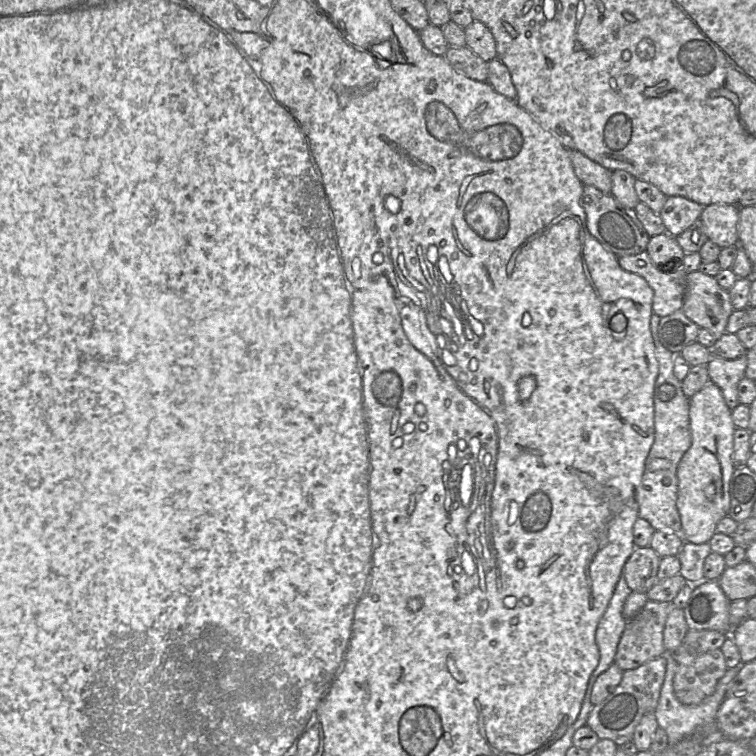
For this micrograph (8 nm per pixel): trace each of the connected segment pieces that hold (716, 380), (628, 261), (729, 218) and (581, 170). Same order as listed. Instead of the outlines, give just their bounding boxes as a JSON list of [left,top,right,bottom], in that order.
[[707,354,746,410],[618,251,688,317],[699,204,739,248],[569,151,612,193]]

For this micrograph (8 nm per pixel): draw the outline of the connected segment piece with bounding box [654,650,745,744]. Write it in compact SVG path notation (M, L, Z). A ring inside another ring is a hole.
M665 650L661 656L666 658L667 667L664 683L660 692L659 702L654 713L657 718L658 725L667 733L668 744L676 744L685 737L691 736L694 733L699 733L699 731L705 727L715 726L717 712L725 697L728 685L739 673L745 663L740 661L735 667L728 668L723 677L718 681L713 694L705 698L702 702L696 705L685 705L676 698L673 689L673 679L676 671L676 662L673 658L673 654L668 652L668 650Z

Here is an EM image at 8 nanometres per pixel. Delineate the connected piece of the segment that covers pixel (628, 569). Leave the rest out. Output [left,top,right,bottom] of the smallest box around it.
[622,546,661,592]

